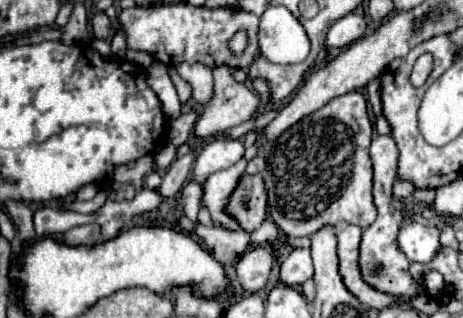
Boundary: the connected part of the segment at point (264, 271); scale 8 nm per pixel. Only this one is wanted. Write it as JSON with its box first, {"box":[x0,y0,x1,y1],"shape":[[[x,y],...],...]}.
{"box":[234,244,274,292],"shape":[[[258,244],[258,246],[252,246],[248,252],[244,252],[234,266],[242,288],[246,292],[262,290],[268,282],[272,262],[274,262],[272,250],[266,246]]]}

